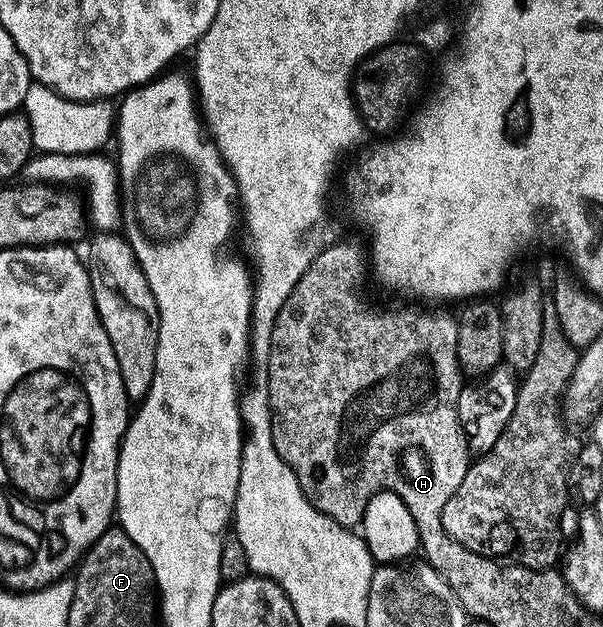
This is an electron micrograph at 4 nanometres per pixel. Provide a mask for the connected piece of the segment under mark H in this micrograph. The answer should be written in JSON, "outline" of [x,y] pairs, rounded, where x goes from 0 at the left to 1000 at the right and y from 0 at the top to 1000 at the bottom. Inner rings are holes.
{"outline":[[[557,384],[541,394],[499,435],[499,448],[486,455],[486,467],[473,474],[473,486],[466,486],[466,499],[459,499],[459,512],[453,512],[449,533],[449,555],[446,576],[441,582],[443,625],[449,648],[449,670],[453,671],[453,711],[459,722],[466,722],[466,735],[486,748],[506,793],[539,825],[559,831],[559,837],[594,842],[602,833],[602,820],[612,799],[627,783],[653,783],[672,799],[675,809],[730,809],[738,812],[738,799],[758,786],[758,774],[771,767],[771,754],[778,743],[778,702],[768,692],[768,681],[761,675],[761,628],[771,616],[771,600],[761,584],[758,569],[758,537],[746,528],[701,528],[701,522],[753,523],[756,504],[741,496],[706,496],[701,486],[675,486],[682,490],[648,490],[633,496],[620,490],[602,472],[602,450],[612,445],[612,407],[604,389],[567,388]]]}

